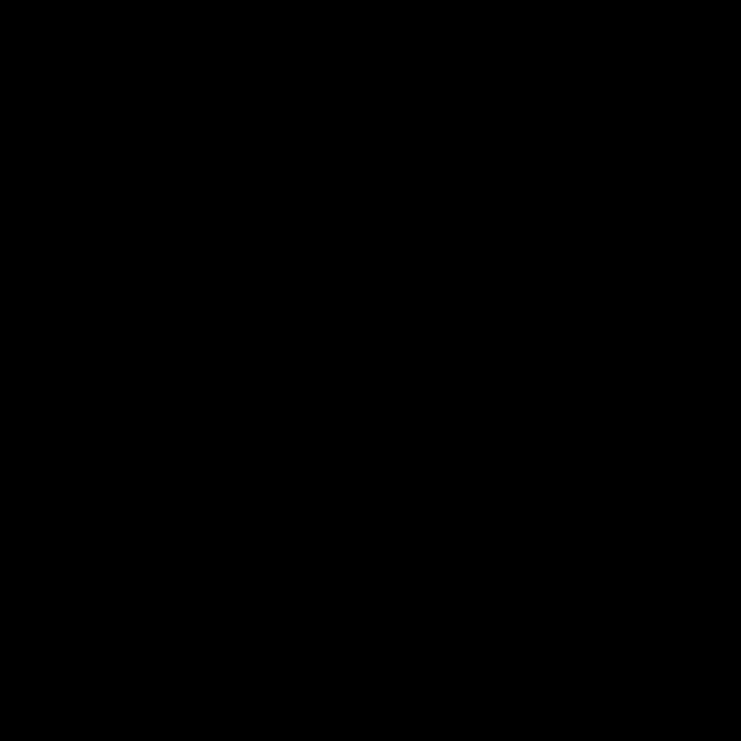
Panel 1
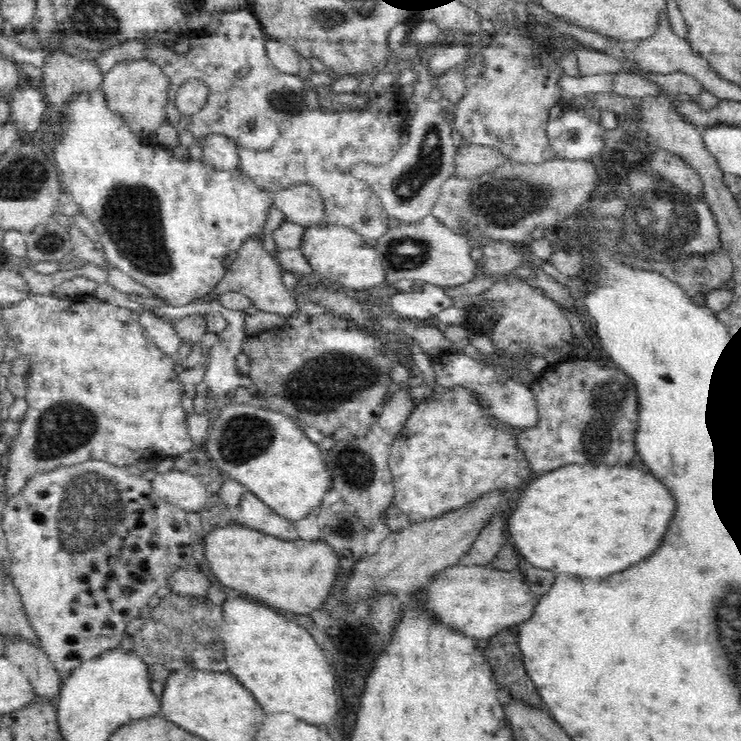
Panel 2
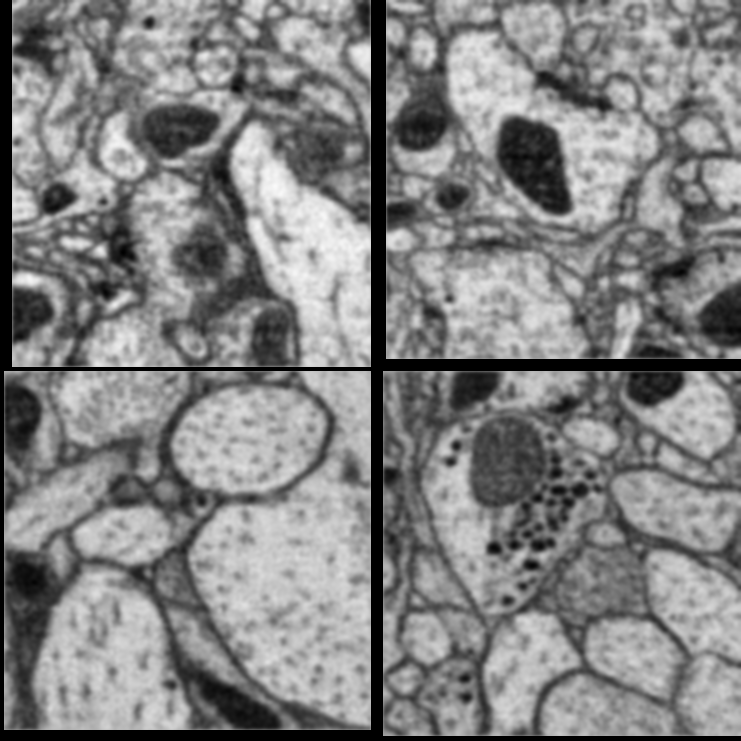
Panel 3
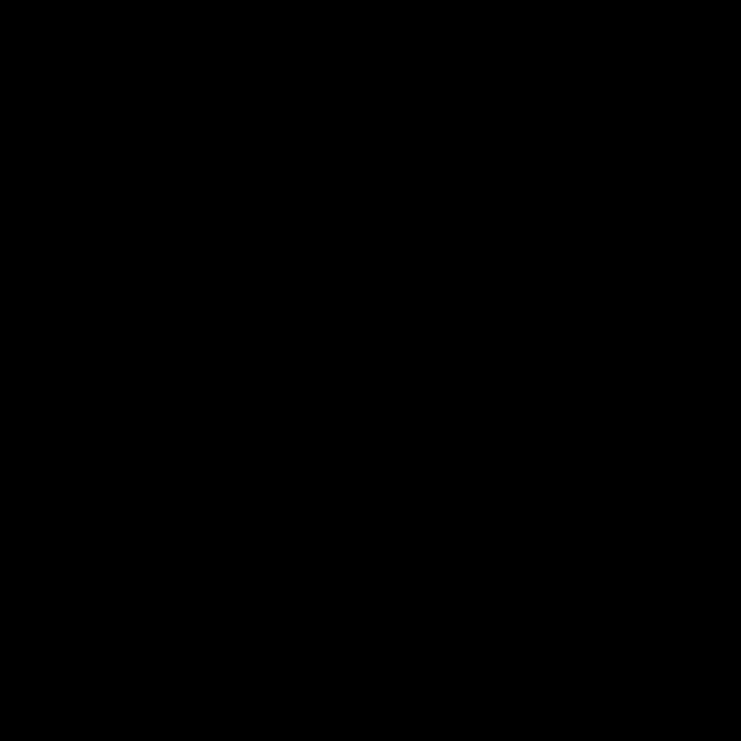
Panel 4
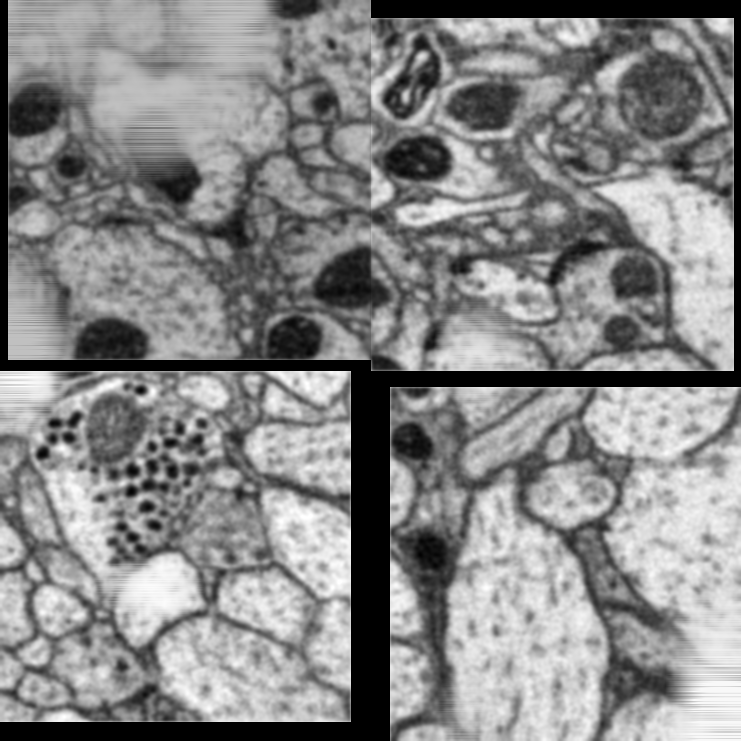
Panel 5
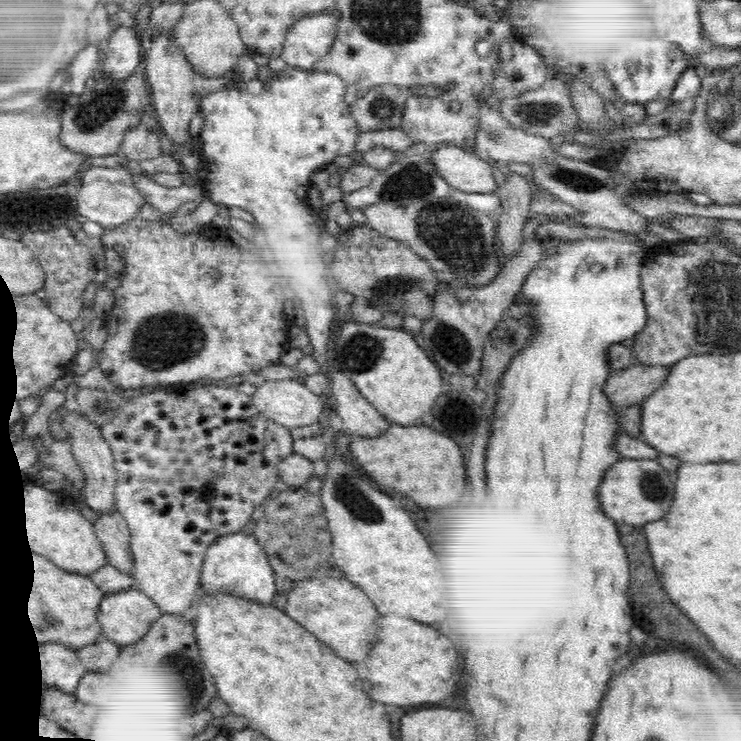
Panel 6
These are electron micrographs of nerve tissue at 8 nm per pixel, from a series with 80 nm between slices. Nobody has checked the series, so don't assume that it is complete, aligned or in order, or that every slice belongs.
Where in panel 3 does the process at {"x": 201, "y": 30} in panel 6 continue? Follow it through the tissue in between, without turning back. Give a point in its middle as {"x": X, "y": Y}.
{"x": 538, "y": 28}

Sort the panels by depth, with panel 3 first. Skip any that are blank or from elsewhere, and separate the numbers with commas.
3, 2, 5, 6

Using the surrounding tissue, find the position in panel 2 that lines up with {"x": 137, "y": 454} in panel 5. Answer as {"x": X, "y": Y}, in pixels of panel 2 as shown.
{"x": 107, "y": 542}

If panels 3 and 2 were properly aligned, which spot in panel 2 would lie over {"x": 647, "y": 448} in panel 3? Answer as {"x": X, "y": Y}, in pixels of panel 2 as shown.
{"x": 233, "y": 506}

